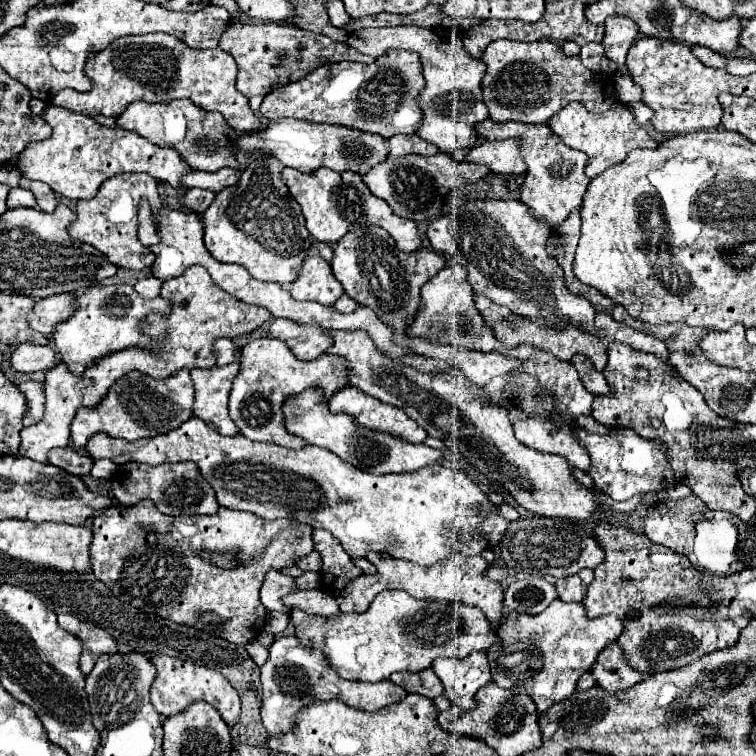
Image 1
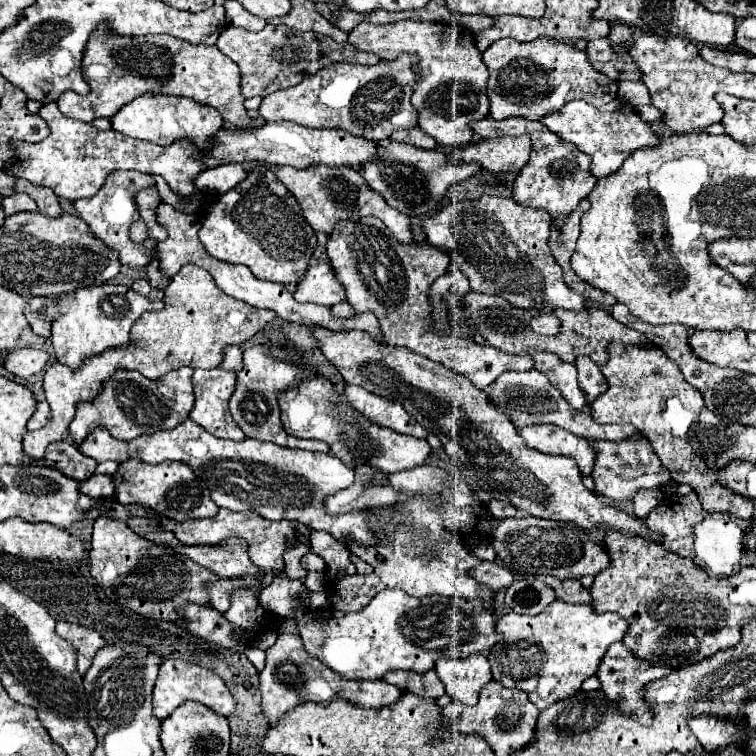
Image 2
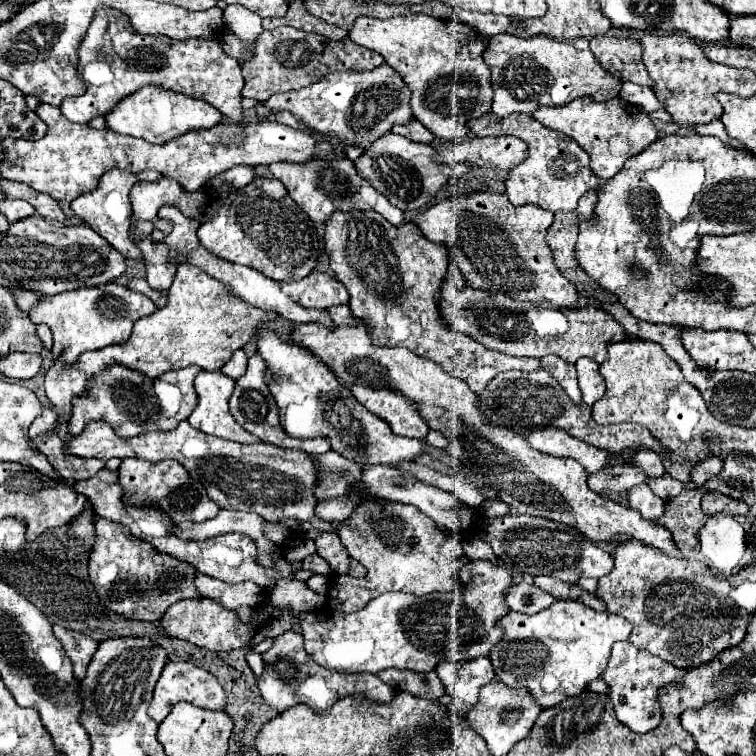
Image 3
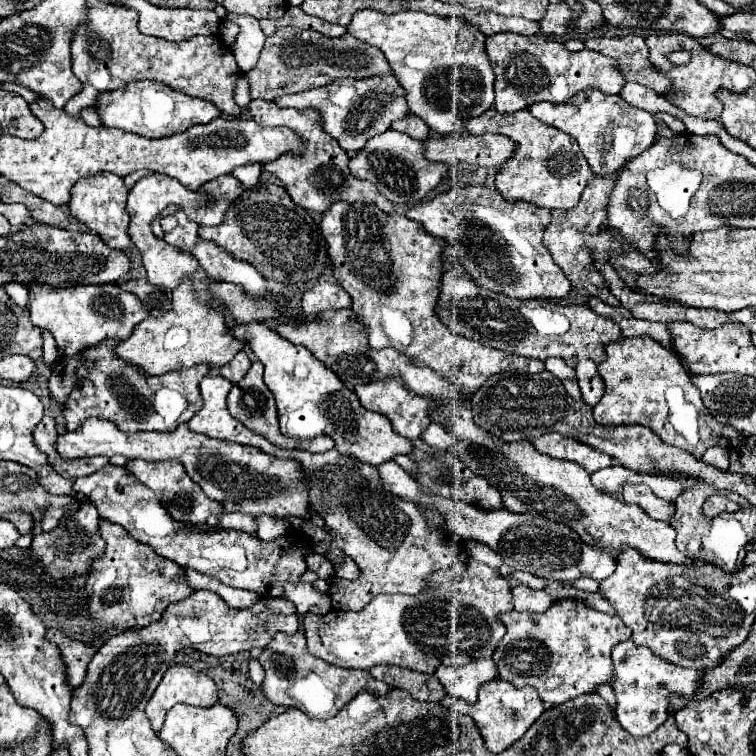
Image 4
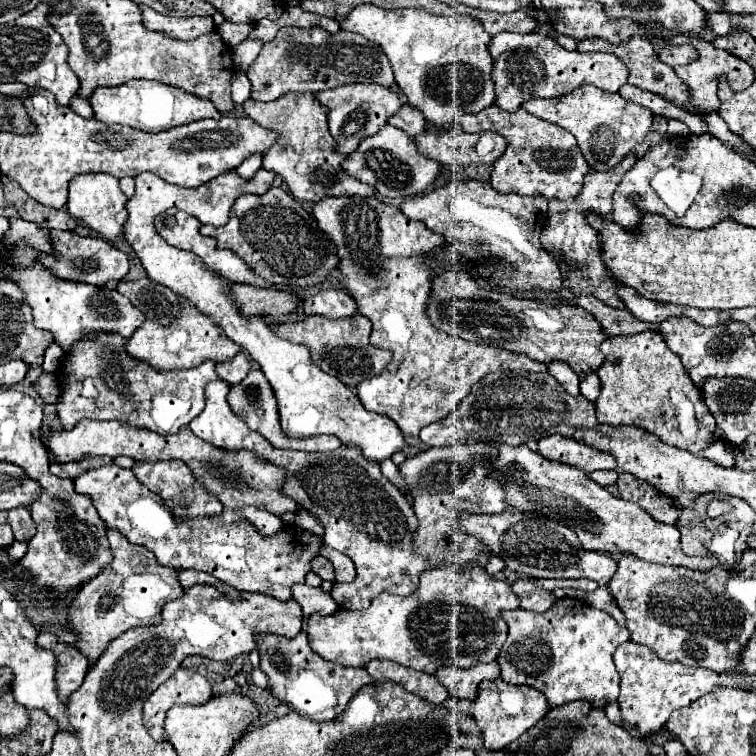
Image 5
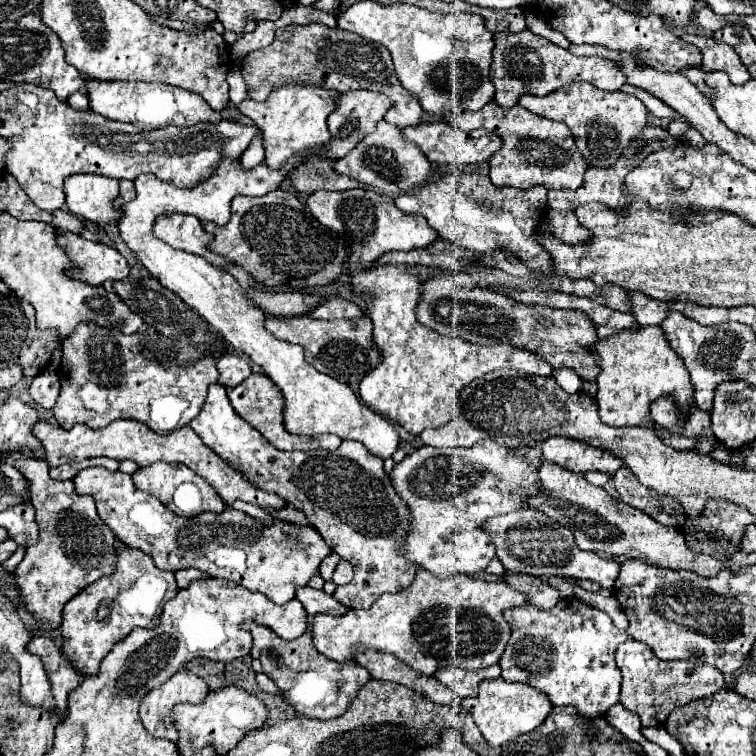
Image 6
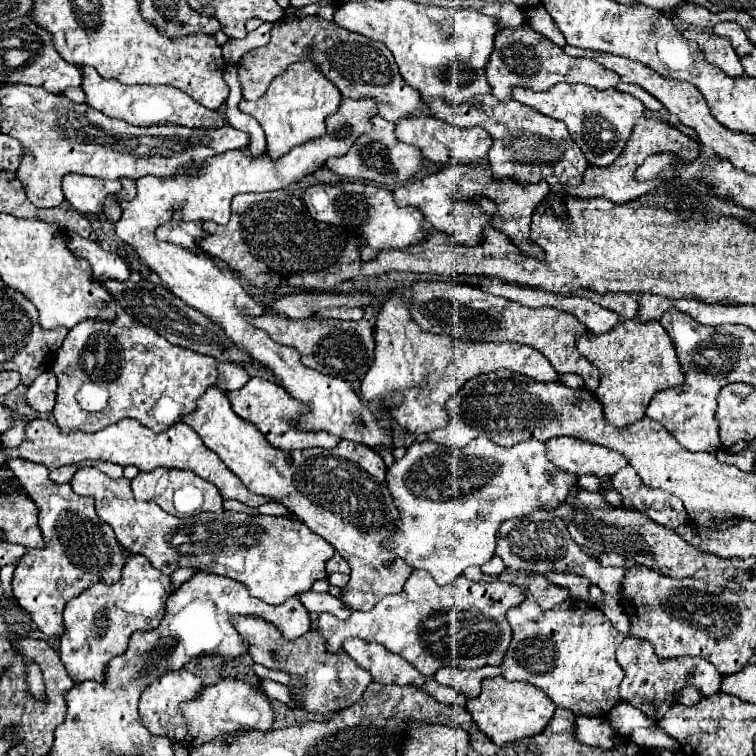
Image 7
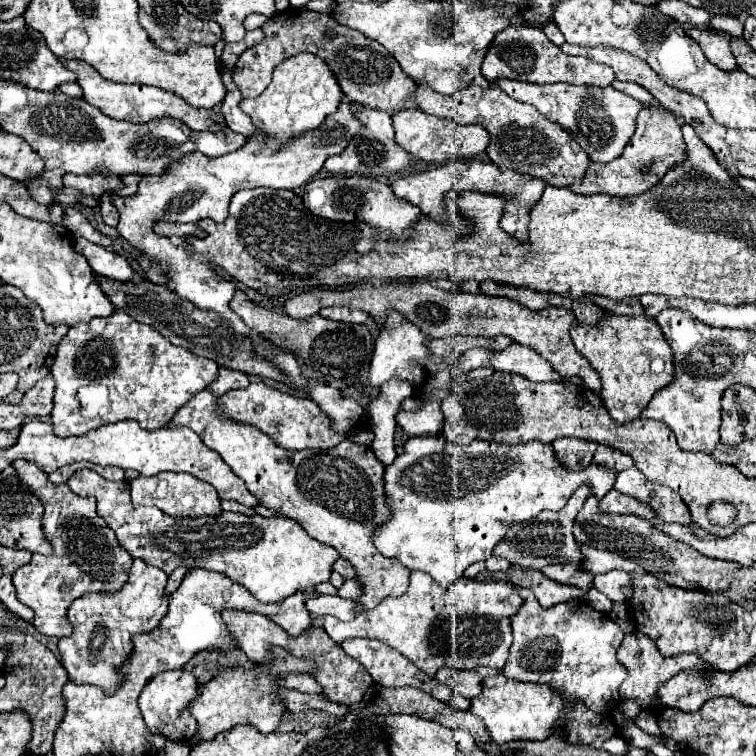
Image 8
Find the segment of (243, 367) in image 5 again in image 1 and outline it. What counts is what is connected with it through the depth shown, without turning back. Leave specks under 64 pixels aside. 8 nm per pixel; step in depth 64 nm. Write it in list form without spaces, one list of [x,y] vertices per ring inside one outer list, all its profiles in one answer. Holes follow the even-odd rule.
[[[228,338],[224,340],[216,340],[214,344],[214,352],[216,352],[216,358],[218,358],[218,366],[224,366],[224,364],[232,364],[232,360],[236,360],[236,344]]]

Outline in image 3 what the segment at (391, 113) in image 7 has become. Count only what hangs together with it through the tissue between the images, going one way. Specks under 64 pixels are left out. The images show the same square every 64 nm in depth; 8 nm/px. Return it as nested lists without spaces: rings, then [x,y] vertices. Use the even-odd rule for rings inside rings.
[[[280,26],[276,30],[262,32],[252,60],[242,64],[242,76],[244,76],[244,98],[254,98],[258,102],[268,100],[268,96],[276,92],[288,92],[288,90],[300,90],[316,80],[320,76],[328,76],[332,72],[348,72],[348,70],[372,70],[384,64],[384,58],[368,50],[364,46],[356,46],[348,36],[340,42],[334,42],[320,34],[308,34],[304,30],[292,28],[292,26]],[[412,120],[412,122],[408,122],[408,124],[402,124],[402,126],[396,124],[396,126],[392,128],[392,132],[400,134],[400,136],[406,136],[406,138],[410,138],[410,140],[414,140],[414,142],[422,142],[422,144],[430,144],[430,142],[434,140],[432,132],[428,132],[428,130],[424,128],[424,124],[416,122],[416,120]]]

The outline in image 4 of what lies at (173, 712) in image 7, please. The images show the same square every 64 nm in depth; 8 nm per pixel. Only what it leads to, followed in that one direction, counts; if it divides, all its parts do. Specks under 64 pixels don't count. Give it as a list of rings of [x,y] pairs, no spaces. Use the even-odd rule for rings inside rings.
[[[182,664],[172,666],[158,684],[150,702],[146,704],[146,716],[156,734],[162,728],[166,712],[178,702],[212,706],[218,702],[216,684],[206,674],[200,674],[190,666],[182,666]]]

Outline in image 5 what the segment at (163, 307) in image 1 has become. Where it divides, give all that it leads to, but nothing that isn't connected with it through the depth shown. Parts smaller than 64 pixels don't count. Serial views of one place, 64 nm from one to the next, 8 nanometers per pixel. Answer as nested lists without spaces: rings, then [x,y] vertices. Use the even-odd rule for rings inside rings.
[[[36,260],[34,266],[28,268],[4,262],[2,268],[8,280],[18,284],[18,288],[24,292],[24,302],[32,306],[36,328],[52,332],[56,344],[60,344],[64,352],[68,352],[76,340],[90,332],[118,332],[120,336],[130,338],[134,330],[140,328],[144,322],[144,314],[116,290],[60,280],[58,276],[52,276],[40,260]]]

